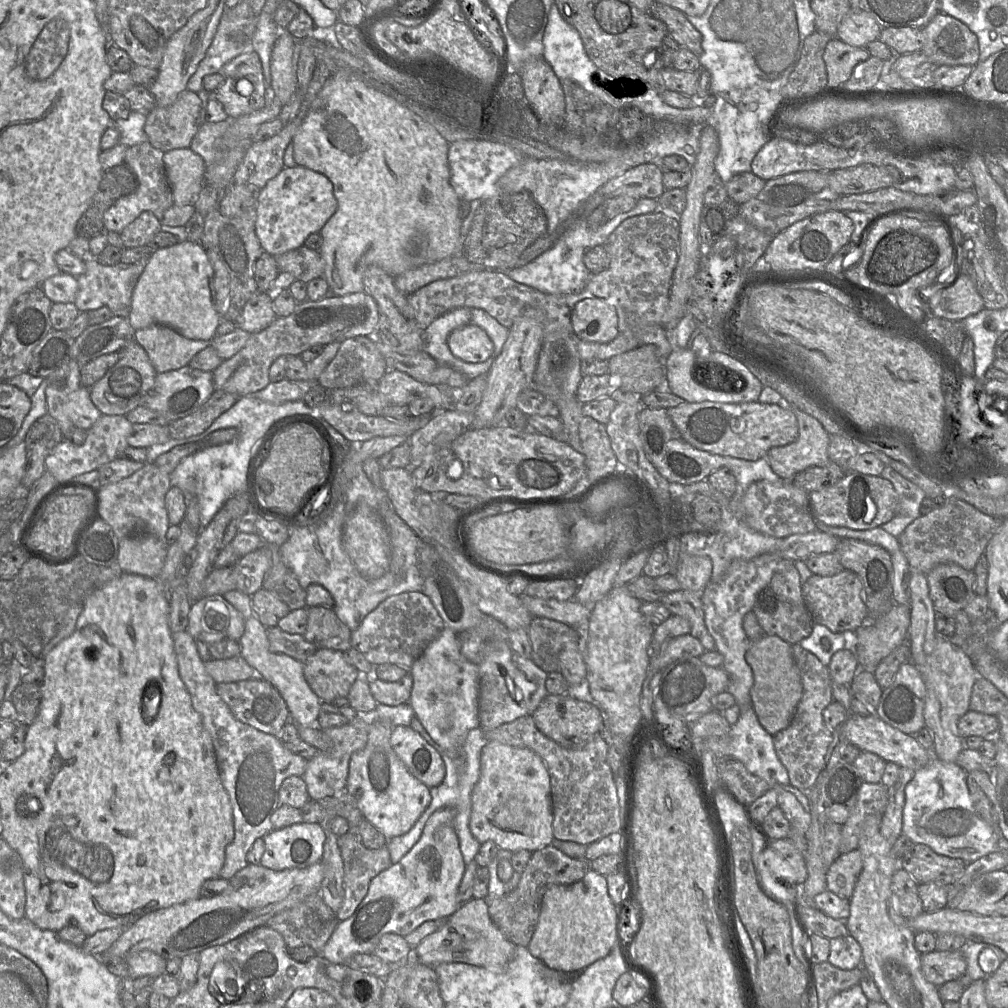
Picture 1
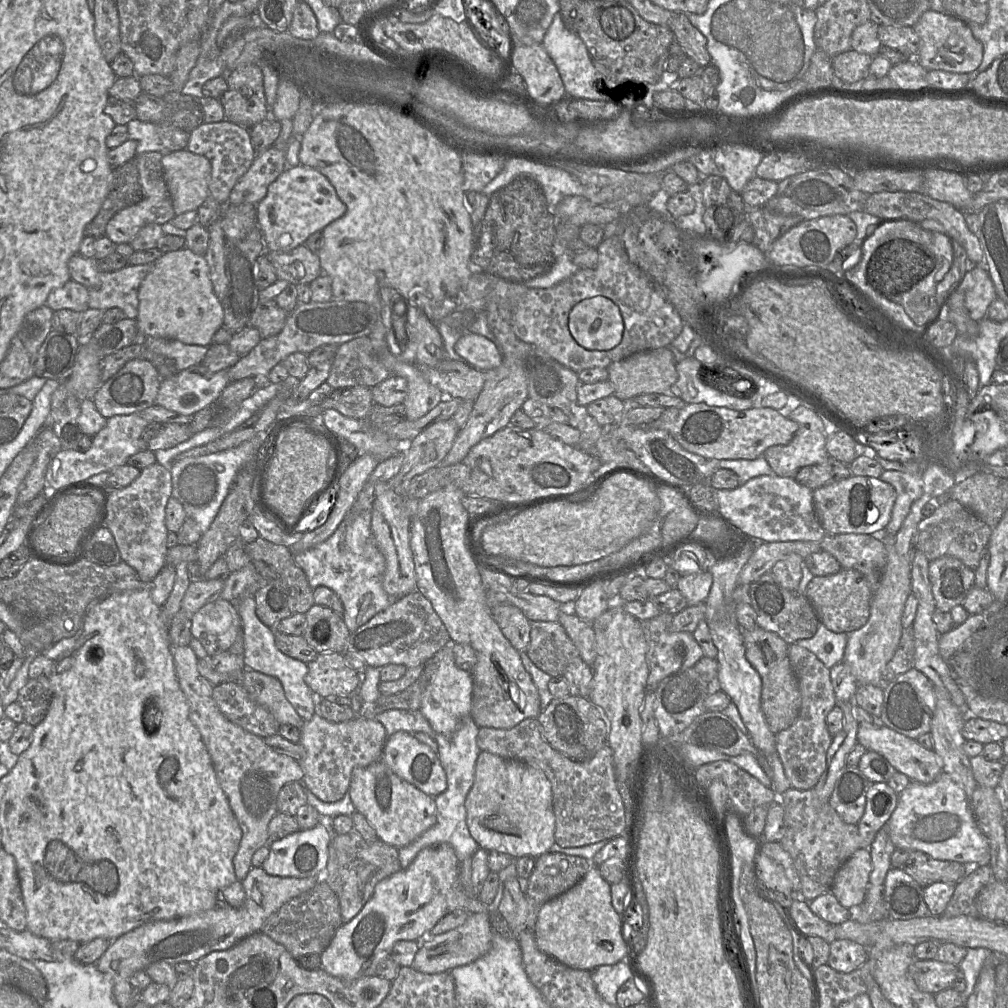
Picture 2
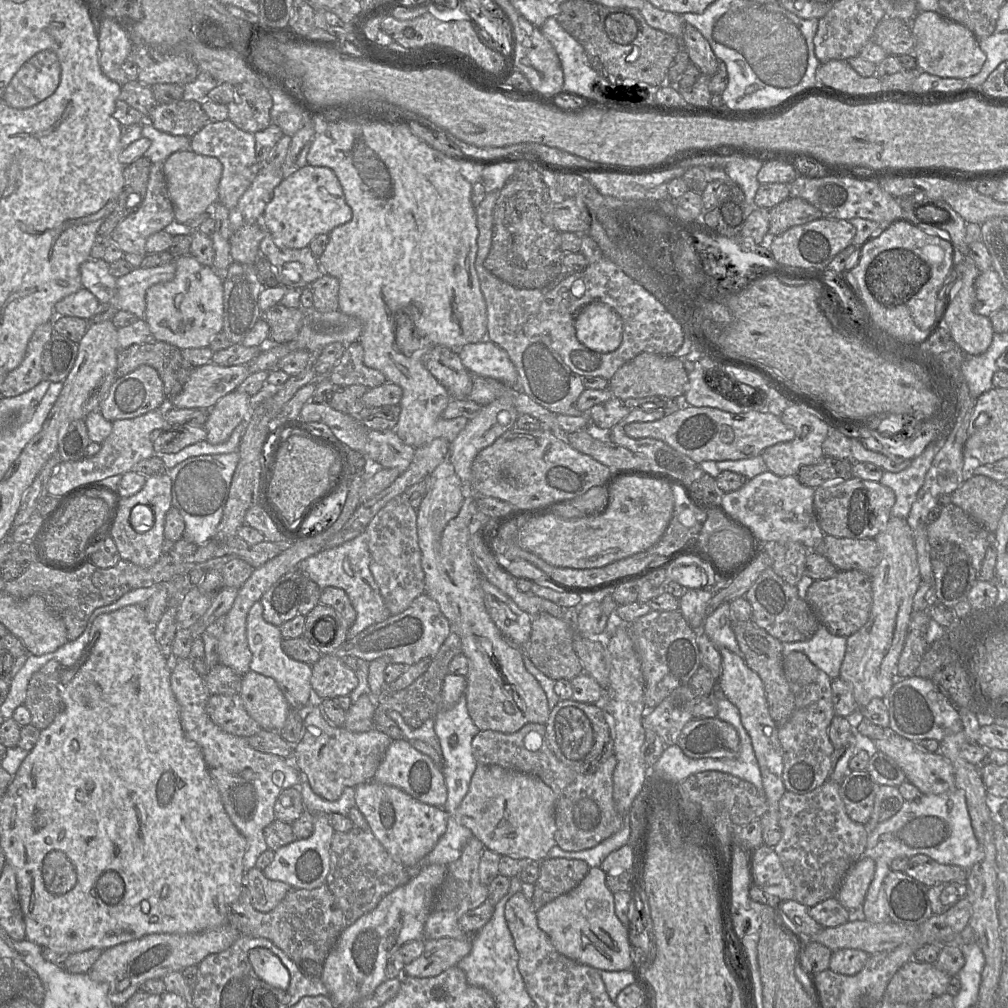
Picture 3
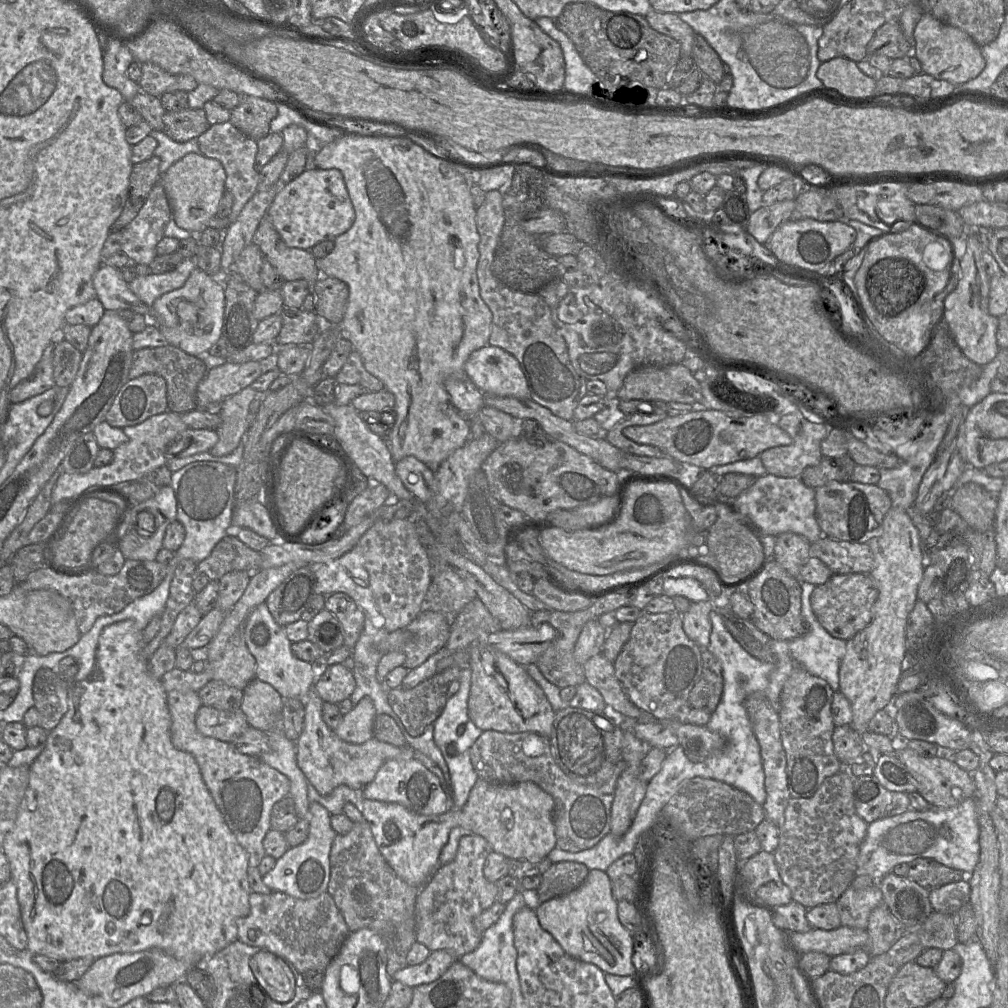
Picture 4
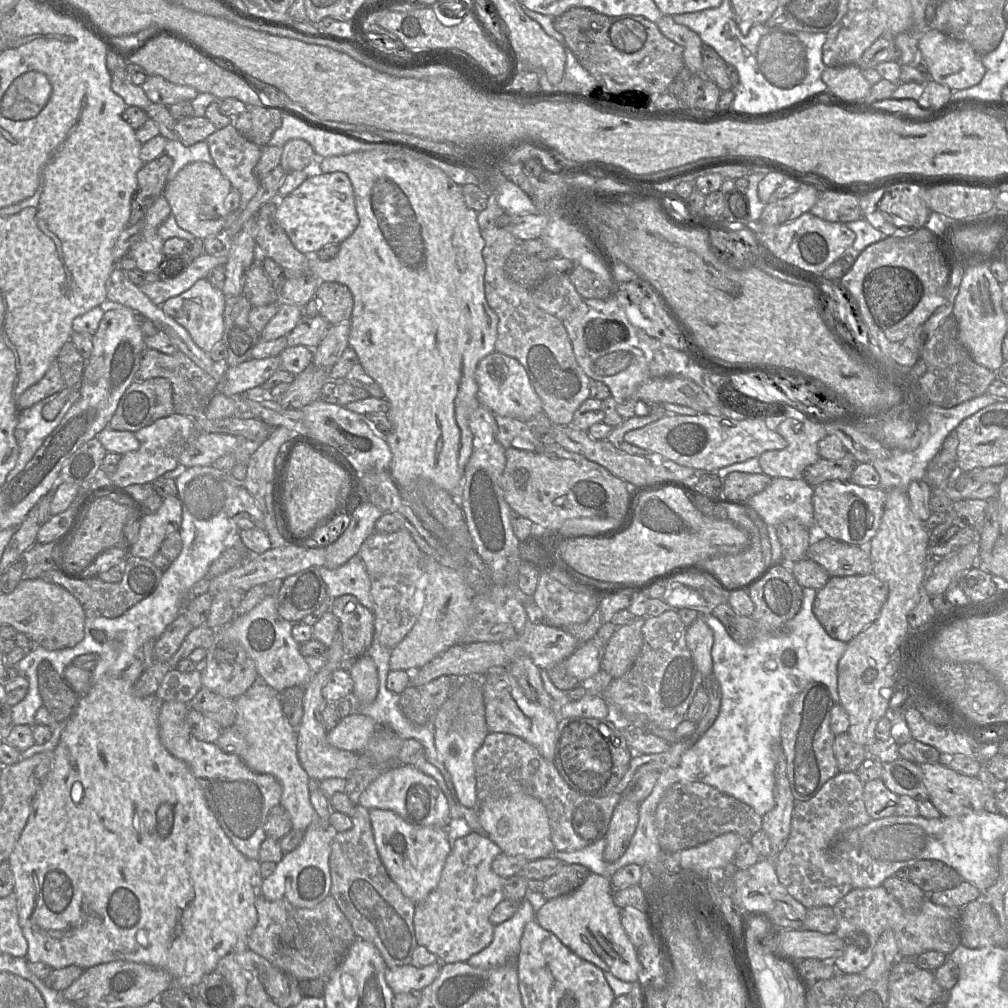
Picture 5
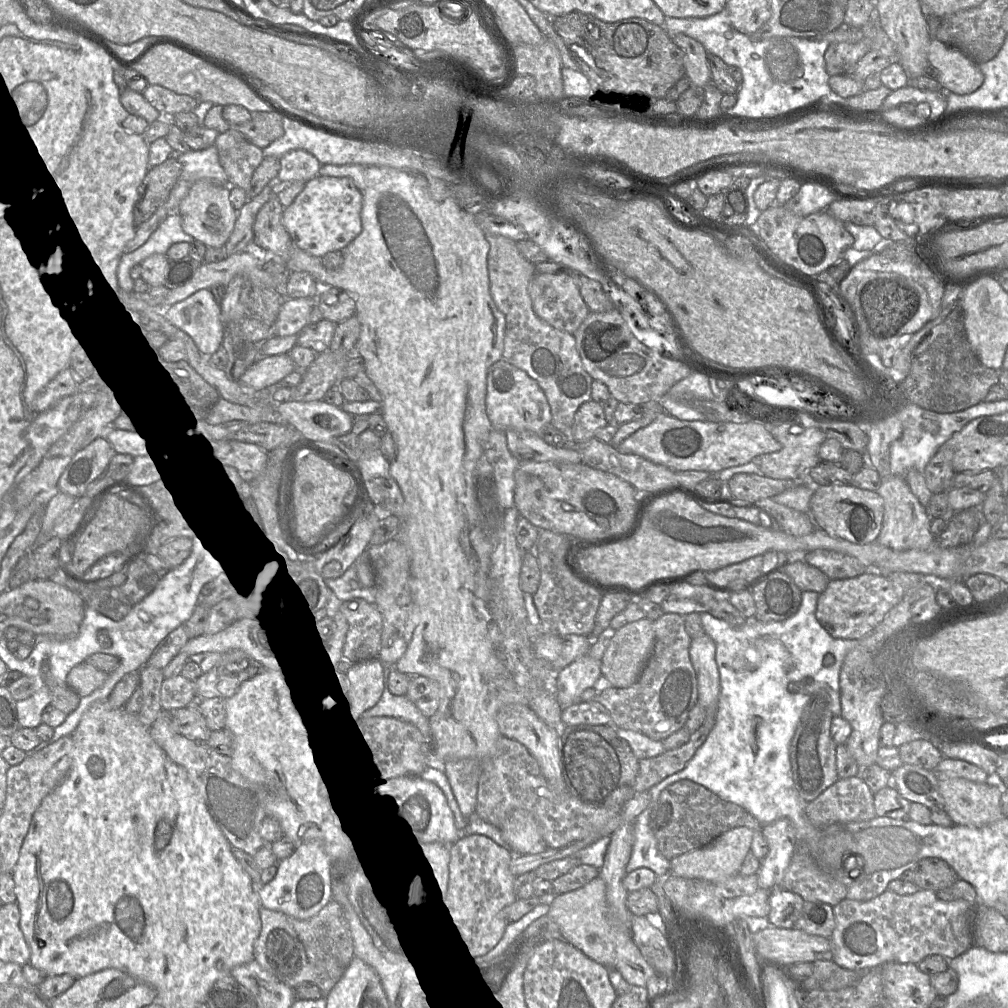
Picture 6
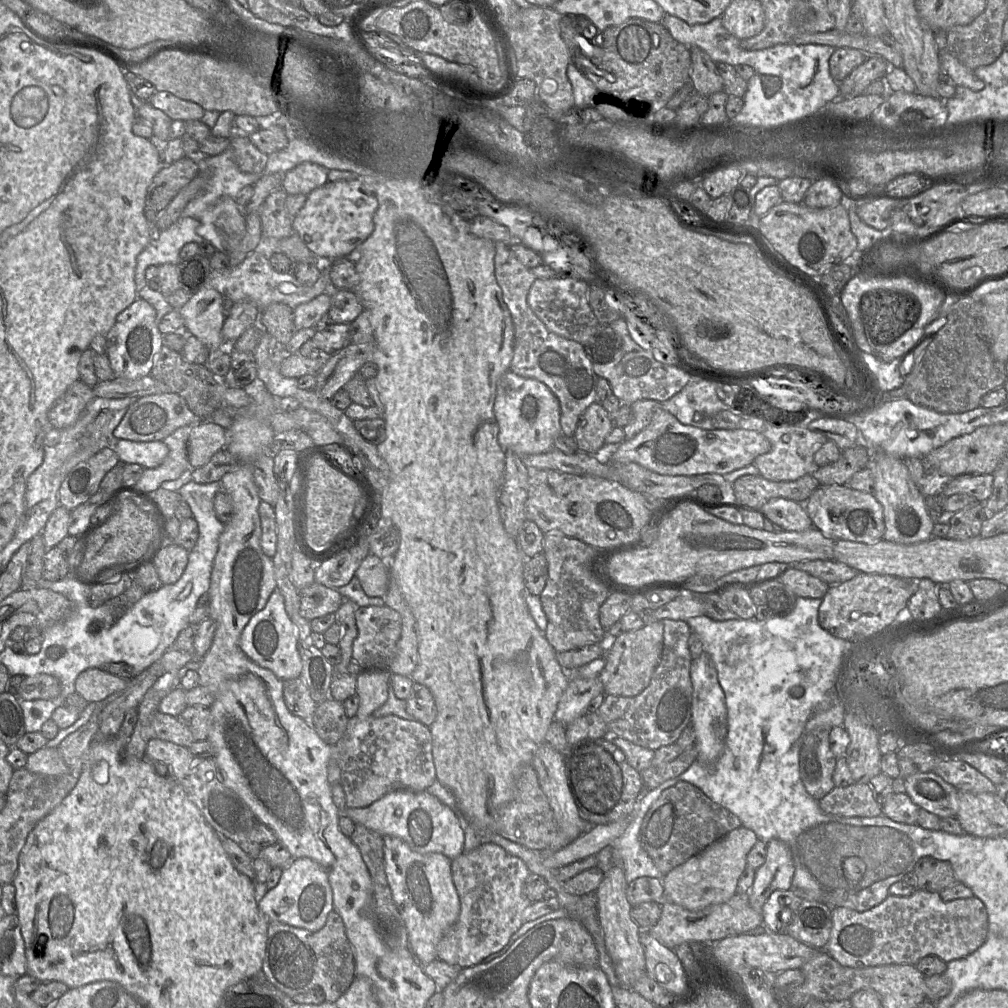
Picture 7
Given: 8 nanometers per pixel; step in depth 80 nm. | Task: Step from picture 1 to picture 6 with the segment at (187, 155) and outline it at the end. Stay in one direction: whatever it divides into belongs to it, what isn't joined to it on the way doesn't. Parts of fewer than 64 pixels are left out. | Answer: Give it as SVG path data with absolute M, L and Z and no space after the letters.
M208 180L196 181L180 202L177 211L184 232L207 247L225 247L238 214L229 199L230 188L231 186L216 185Z

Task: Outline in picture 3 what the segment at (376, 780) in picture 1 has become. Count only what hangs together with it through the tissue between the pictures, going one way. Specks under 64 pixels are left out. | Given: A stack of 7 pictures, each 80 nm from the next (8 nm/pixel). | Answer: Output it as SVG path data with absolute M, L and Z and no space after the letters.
M374 780L355 788L355 802L373 835L393 858L406 867L419 864L447 829L449 815L443 808L422 803L397 787Z

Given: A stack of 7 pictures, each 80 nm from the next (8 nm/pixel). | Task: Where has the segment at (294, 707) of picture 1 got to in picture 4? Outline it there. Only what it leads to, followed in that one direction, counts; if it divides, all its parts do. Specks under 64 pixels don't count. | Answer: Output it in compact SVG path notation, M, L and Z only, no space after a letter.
M265 602L250 614L244 631L247 647L256 660L256 677L274 687L280 695L288 698L306 699L312 690L318 672L313 663L298 659L291 650L285 626L279 625Z

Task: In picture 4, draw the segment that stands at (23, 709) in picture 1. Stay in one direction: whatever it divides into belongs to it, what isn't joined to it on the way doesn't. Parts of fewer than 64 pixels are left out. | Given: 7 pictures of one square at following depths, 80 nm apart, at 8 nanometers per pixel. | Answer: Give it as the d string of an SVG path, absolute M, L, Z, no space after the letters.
M49 668L37 670L33 683L34 707L39 712L39 726L51 731L68 710L68 691L74 677L57 675Z

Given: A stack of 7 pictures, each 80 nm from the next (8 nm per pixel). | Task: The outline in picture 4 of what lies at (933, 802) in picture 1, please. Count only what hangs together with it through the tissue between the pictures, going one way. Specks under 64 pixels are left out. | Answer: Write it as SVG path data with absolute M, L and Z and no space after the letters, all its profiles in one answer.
M968 798L953 808L911 809L896 816L880 818L868 824L855 876L868 875L875 882L880 882L896 865L910 863L917 858L931 858L970 875L980 859L979 831L975 798Z

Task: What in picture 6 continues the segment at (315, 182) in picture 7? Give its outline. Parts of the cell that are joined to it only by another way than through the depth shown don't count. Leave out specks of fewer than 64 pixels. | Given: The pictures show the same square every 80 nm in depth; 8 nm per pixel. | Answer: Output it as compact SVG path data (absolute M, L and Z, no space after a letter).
M292 150L280 158L280 170L275 182L276 192L278 187L281 187L285 183L294 181L308 182L311 179L319 175L321 163L311 153L305 150Z

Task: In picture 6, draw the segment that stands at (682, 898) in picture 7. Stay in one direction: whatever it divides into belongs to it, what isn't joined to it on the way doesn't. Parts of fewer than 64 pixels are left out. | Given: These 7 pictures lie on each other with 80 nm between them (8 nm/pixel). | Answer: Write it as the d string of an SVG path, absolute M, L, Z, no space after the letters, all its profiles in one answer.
M746 827L731 829L707 845L676 856L670 860L670 873L683 878L719 881L739 873L741 865L751 850L755 831Z

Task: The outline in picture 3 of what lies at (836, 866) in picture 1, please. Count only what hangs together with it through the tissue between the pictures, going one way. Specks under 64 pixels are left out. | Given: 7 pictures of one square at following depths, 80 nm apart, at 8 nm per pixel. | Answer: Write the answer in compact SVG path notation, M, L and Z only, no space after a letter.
M862 856L846 873L836 898L848 911L863 906L875 873L875 861Z

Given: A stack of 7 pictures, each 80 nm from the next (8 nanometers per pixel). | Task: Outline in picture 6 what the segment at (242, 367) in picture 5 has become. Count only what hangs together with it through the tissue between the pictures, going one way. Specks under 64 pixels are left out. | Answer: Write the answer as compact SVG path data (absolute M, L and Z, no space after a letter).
M288 354L260 356L238 383L259 390L282 380L295 370L295 363Z

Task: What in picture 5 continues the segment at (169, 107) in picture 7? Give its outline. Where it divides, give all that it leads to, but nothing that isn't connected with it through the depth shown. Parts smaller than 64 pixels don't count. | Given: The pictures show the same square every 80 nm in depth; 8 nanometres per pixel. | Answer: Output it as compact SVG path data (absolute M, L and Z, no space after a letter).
M148 75L141 87L152 103L167 107L180 101L192 101L199 93L195 88L173 84L158 75Z

